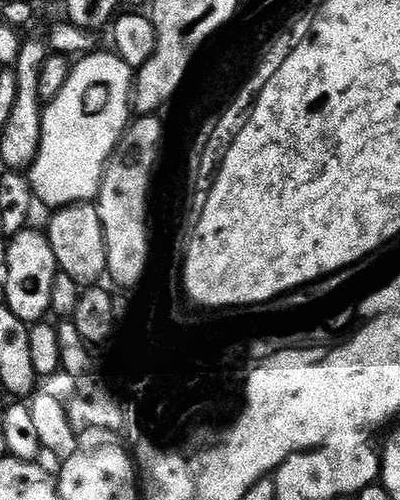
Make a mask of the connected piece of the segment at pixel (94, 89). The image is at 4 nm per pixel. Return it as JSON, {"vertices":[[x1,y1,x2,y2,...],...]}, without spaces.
{"vertices":[[97,54,76,58,64,87,43,107,43,132,39,138,39,153,29,168,29,182,32,196,50,209,91,203,98,196,104,171,133,119,133,69,119,54]]}

